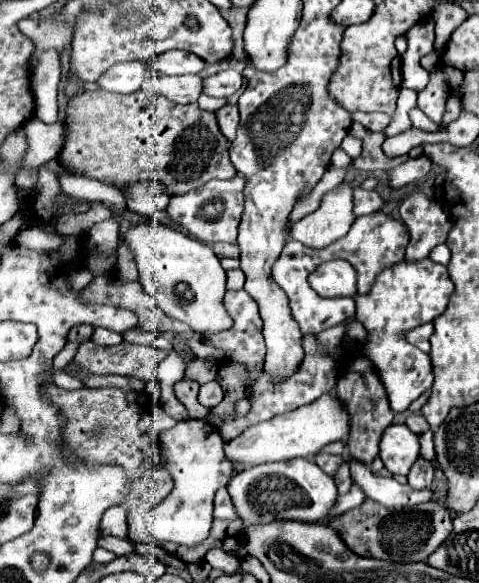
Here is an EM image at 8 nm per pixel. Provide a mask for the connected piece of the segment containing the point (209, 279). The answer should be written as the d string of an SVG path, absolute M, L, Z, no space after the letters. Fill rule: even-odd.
M158 221L132 227L126 239L136 257L138 281L168 317L186 323L202 339L232 327L232 317L224 309L226 273L210 245L168 229Z

